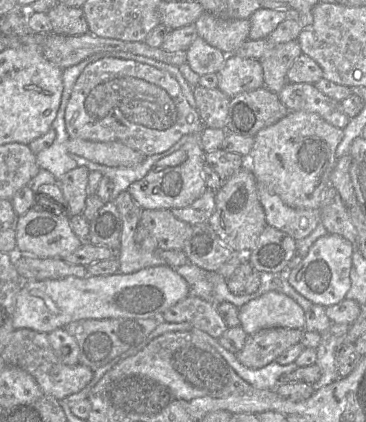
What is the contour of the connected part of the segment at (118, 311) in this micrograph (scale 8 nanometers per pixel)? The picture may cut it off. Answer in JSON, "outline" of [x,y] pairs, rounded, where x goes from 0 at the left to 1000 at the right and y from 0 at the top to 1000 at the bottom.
{"outline":[[[462,628],[404,633],[358,649],[82,664],[66,668],[46,701],[36,773],[41,782],[87,780],[134,791],[235,756],[440,756],[456,732],[516,699],[516,673]]]}

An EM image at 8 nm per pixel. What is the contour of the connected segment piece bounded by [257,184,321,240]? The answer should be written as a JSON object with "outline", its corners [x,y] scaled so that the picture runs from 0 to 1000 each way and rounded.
{"outline":[[[702,436],[702,453],[730,533],[784,552],[806,569],[847,557],[877,526],[877,493],[798,493],[781,486],[760,462],[710,436]]]}

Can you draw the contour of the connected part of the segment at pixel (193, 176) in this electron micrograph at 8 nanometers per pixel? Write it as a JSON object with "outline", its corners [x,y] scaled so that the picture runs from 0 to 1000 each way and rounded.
{"outline":[[[549,313],[519,318],[516,334],[505,344],[432,379],[404,412],[391,424],[361,434],[347,453],[391,498],[470,498],[514,491],[568,448],[555,417],[557,372]]]}

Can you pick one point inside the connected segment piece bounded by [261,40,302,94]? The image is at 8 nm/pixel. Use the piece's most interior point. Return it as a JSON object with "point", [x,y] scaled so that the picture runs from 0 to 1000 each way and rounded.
{"point":[754,149]}

